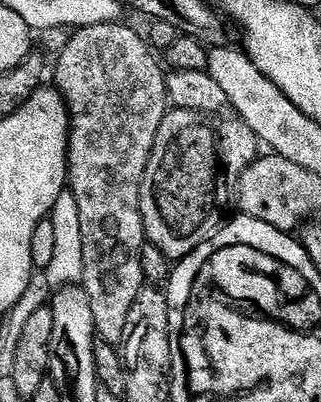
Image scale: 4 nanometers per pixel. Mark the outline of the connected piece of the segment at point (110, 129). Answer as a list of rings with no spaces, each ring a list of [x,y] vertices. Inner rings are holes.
[[[121,21],[105,22],[104,24],[92,24],[73,31],[74,34],[66,42],[62,55],[58,58],[58,67],[53,67],[53,85],[62,93],[62,98],[70,107],[70,143],[66,153],[66,169],[68,171],[68,188],[76,196],[76,204],[80,204],[80,236],[84,236],[84,272],[82,273],[81,287],[88,292],[88,301],[92,303],[92,320],[94,321],[95,335],[109,346],[118,348],[126,341],[126,335],[132,325],[130,313],[132,304],[136,302],[136,296],[142,290],[146,277],[144,268],[140,264],[142,247],[147,245],[146,229],[142,223],[140,212],[140,188],[142,177],[148,168],[150,153],[156,140],[156,132],[160,132],[160,124],[168,113],[168,95],[166,93],[166,74],[159,55],[152,49],[149,41],[142,38],[130,26],[122,26]]]

